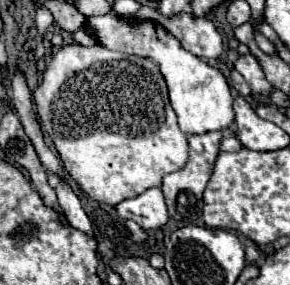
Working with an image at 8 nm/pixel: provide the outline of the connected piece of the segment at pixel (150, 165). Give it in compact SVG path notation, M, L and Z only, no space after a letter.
M62 45L34 91L42 129L52 137L68 175L98 203L116 207L146 189L160 187L162 177L188 163L188 141L178 129L176 113L168 101L166 81L156 63L144 57L112 51L102 45Z

